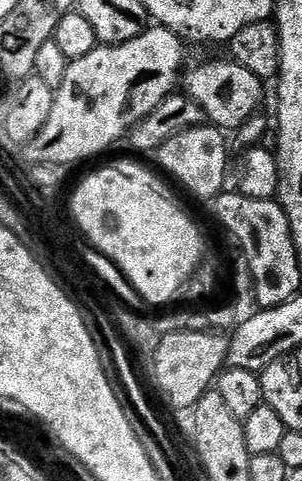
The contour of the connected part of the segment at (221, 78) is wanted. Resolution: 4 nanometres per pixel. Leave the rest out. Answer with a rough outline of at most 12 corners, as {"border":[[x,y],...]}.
{"border":[[235,61],[190,65],[183,90],[218,130],[262,109],[255,72]]}

